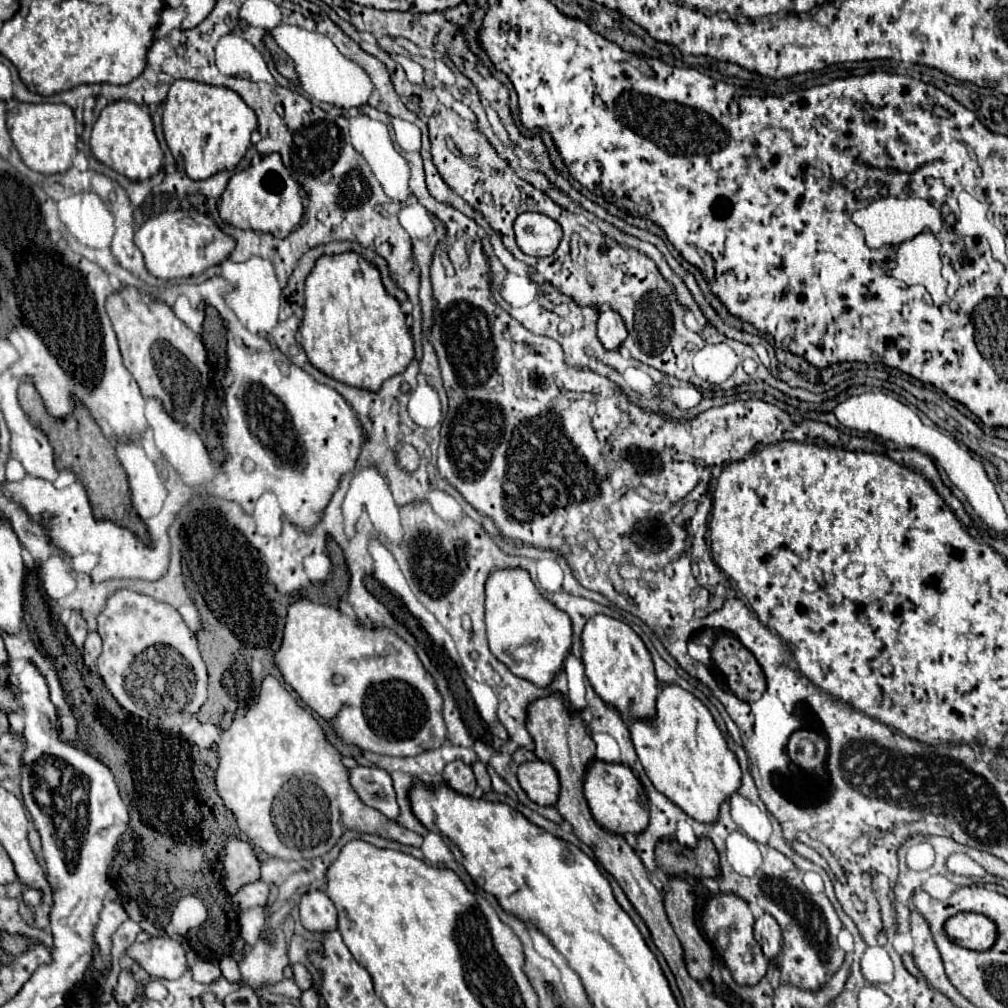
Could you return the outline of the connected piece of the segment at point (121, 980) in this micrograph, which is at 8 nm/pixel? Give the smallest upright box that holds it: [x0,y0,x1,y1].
[116,969,136,1005]

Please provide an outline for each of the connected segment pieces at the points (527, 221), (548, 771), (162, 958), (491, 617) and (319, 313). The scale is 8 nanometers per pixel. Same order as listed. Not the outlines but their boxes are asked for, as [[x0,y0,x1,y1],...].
[[514,211,562,257],[518,761,558,805],[126,937,188,979],[486,569,572,687],[296,251,414,391]]

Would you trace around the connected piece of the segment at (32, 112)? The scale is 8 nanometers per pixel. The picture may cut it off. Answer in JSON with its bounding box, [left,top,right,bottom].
[8,103,78,175]

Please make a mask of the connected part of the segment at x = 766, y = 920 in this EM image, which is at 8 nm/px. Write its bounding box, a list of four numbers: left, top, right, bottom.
[754,913,782,961]

